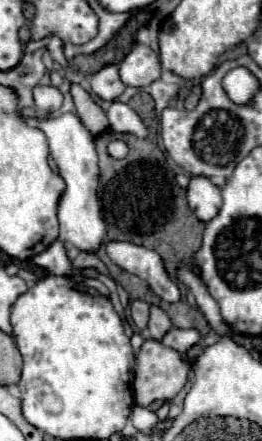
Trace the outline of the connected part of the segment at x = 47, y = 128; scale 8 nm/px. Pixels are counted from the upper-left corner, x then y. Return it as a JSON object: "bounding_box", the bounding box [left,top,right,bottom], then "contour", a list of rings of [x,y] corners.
{"bounding_box":[23,113,107,253],"contour":[[[65,113],[57,119],[23,117],[23,121],[29,125],[37,125],[47,135],[51,157],[59,169],[59,175],[65,181],[65,191],[61,193],[57,205],[57,219],[59,219],[57,239],[61,243],[73,243],[83,253],[97,253],[107,231],[105,231],[105,221],[101,219],[101,207],[97,199],[99,167],[97,167],[97,151],[95,151],[93,135],[73,113]]]}

